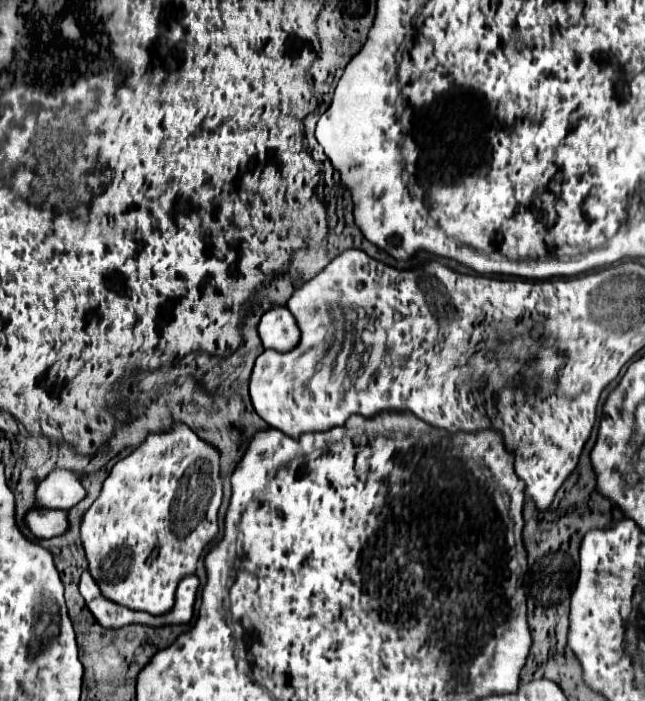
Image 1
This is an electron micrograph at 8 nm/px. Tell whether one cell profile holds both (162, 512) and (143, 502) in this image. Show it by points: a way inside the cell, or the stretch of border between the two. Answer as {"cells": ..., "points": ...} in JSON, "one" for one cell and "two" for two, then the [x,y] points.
{"cells":"one","points":[[152,504]]}

